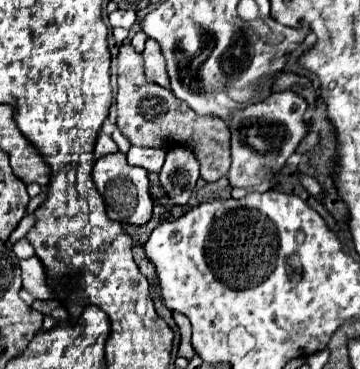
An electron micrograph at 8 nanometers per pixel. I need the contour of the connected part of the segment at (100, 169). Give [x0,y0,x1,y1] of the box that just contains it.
[92,151,152,225]

